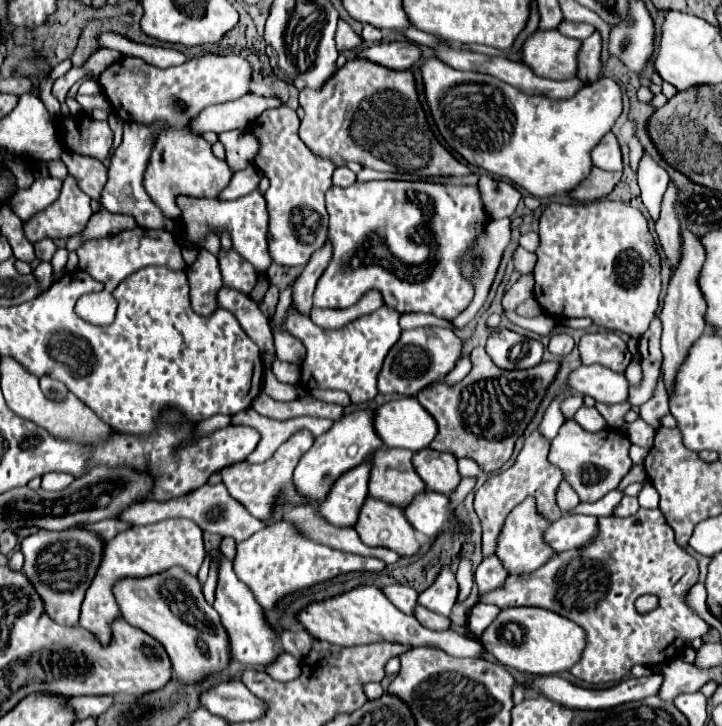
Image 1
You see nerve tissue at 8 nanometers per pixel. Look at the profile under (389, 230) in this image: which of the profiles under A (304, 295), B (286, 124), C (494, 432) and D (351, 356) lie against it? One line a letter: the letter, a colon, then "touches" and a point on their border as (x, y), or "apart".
A: touches (321, 272)
B: touches (326, 212)
C: apart
D: touches (392, 308)

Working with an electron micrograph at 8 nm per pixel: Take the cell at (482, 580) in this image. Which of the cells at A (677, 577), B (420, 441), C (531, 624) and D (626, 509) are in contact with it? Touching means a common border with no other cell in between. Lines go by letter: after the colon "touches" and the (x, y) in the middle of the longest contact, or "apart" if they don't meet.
A: touches (496, 587)
B: apart
C: apart
D: apart

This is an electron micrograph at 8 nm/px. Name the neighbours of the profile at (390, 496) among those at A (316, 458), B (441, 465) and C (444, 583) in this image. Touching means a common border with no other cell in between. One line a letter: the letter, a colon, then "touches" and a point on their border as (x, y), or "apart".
A: touches (372, 451)
B: touches (417, 472)
C: apart

